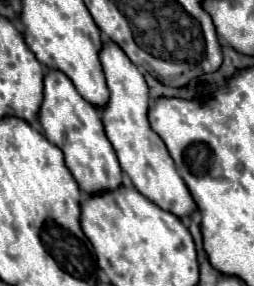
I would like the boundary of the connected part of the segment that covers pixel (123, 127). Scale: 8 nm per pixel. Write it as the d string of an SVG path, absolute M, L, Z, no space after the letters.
M105 43L103 51L101 51L101 65L103 65L105 77L107 77L107 87L111 91L109 103L107 103L107 107L103 107L103 125L105 125L107 139L111 141L113 149L117 153L121 169L131 179L133 187L143 197L153 201L157 207L177 215L179 219L193 215L197 205L195 205L185 181L177 173L175 163L173 163L165 143L149 125L149 119L147 119L149 89L147 89L147 83L145 83L141 71L129 61L129 57L125 57L125 53L121 49L117 49L115 43Z

